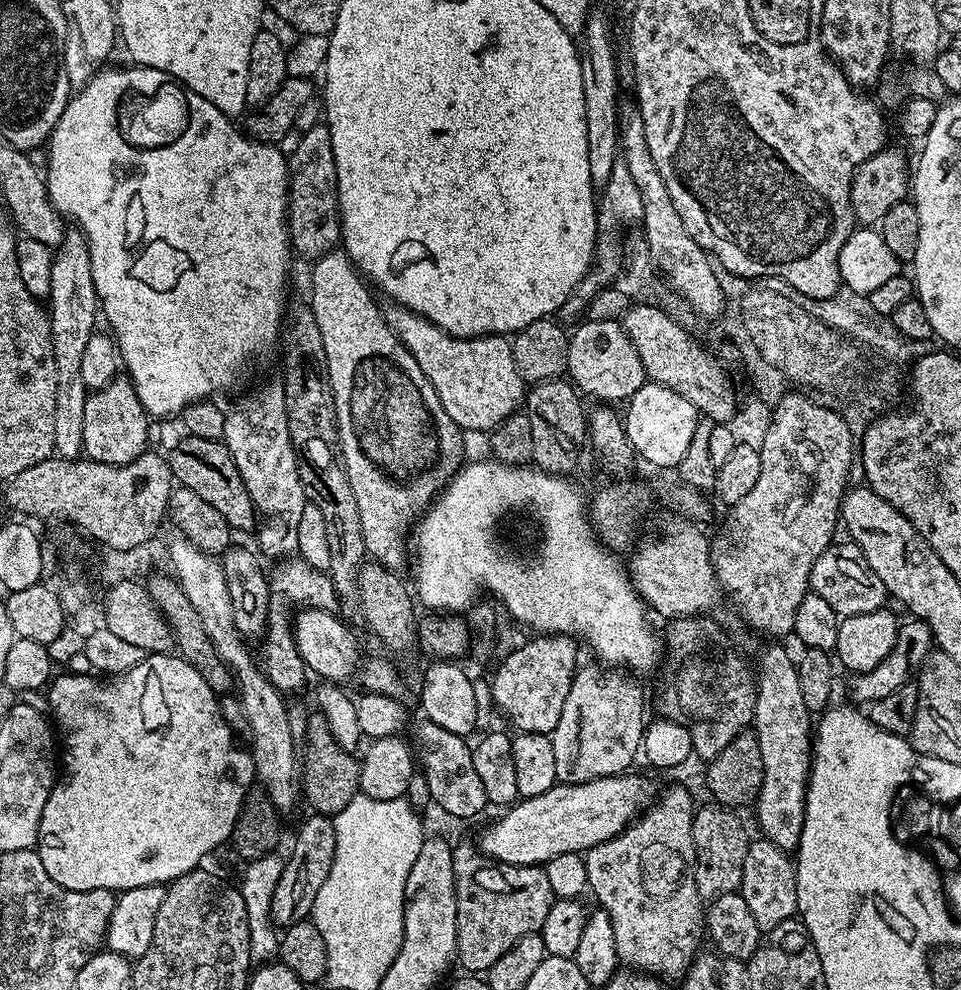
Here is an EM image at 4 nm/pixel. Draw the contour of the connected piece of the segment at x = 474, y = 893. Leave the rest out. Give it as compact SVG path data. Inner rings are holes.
M475 843L456 844L452 849L454 882L457 890L457 950L459 963L464 963L463 971L468 974L484 974L518 938L539 932L554 897L550 890L550 878L546 878L543 867L534 864L501 864L490 856L485 856Z

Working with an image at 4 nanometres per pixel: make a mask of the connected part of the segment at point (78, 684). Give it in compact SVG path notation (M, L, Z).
M178 654L145 655L144 660L129 672L109 679L107 681L109 684L103 684L103 679L92 674L63 675L58 678L56 676L46 688L48 704L52 707L50 716L62 741L62 771L52 786L50 798L46 798L46 810L42 810L42 822L34 849L42 858L42 866L46 874L50 874L50 878L66 890L111 888L113 892L119 894L125 888L151 884L167 886L182 874L201 867L200 859L203 856L210 855L215 848L220 848L223 844L227 845L231 841L232 831L238 822L238 814L242 810L244 796L256 780L256 767L252 761L251 751L239 752L236 749L236 744L232 741L234 733L223 718L217 692L206 682L206 678L202 678L202 674L198 674L198 670L194 670L194 666L187 664Z

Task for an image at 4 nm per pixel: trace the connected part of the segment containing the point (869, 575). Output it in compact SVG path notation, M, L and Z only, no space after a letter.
M851 542L843 543L829 544L828 549L814 562L808 579L811 591L826 598L826 602L830 602L832 609L841 618L854 614L870 614L874 610L885 607L889 594L882 578L878 578L878 574L870 570L858 545Z

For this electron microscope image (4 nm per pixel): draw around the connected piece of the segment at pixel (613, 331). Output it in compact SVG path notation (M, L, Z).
M587 319L583 323L575 332L573 330L568 342L567 375L571 383L575 384L583 395L588 394L598 399L598 402L615 404L618 400L627 401L648 380L633 343L617 320Z

